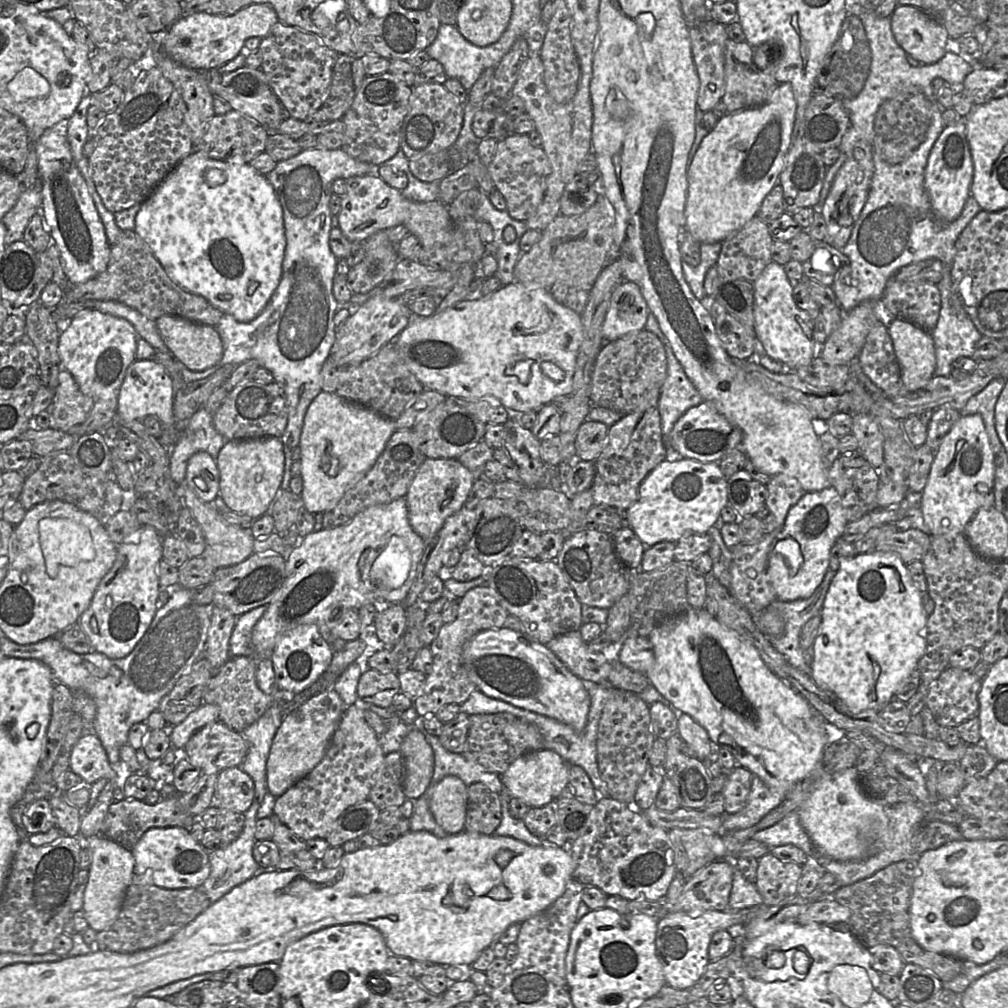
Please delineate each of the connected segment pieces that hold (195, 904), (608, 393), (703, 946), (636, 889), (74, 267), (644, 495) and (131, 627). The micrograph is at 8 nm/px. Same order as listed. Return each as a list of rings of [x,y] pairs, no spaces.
[[[134,873],[116,921],[110,928],[97,932],[96,950],[126,954],[160,945],[193,921],[210,904],[202,885],[165,889],[146,883],[139,874]]]
[[[646,328],[605,342],[592,371],[591,408],[598,406],[627,415],[635,410],[658,406],[666,375],[665,346],[656,334]]]
[[[762,903],[739,911],[709,910],[697,917],[690,917],[684,912],[674,912],[660,918],[657,922],[656,952],[666,984],[675,989],[686,989],[694,985],[710,962],[708,949],[713,934],[734,926],[743,926],[765,913],[769,907]]]
[[[610,797],[599,798],[591,811],[585,832],[567,845],[575,868],[573,878],[584,886],[595,886],[605,894],[627,900],[658,900],[663,898],[677,873],[668,830],[652,825],[642,813]]]
[[[58,122],[53,128],[45,130],[36,142],[36,154],[45,225],[60,252],[70,284],[85,283],[106,270],[110,245],[86,182],[74,163],[67,139],[67,125]]]
[[[690,458],[664,460],[641,482],[637,500],[626,510],[629,526],[646,547],[659,542],[678,542],[685,535],[706,534],[713,525],[722,526],[721,510],[728,504],[727,479],[717,462],[700,462]]]
[[[141,525],[138,533],[130,539],[130,541],[125,541],[117,545],[117,558],[109,570],[109,572],[102,578],[100,581],[97,590],[92,598],[92,601],[89,607],[81,614],[78,623],[80,624],[83,631],[87,634],[90,639],[91,644],[93,645],[95,651],[98,651],[111,659],[119,659],[127,656],[138,644],[141,638],[144,636],[146,631],[148,630],[155,613],[158,609],[158,595],[159,595],[159,578],[158,578],[158,564],[159,561],[163,558],[162,556],[162,537],[160,534],[152,527],[148,525]]]

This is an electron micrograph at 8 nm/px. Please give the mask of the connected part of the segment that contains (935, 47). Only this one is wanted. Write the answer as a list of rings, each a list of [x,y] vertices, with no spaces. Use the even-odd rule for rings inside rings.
[[[897,5],[890,16],[897,44],[920,64],[933,64],[950,50],[950,38],[940,21],[920,9]]]

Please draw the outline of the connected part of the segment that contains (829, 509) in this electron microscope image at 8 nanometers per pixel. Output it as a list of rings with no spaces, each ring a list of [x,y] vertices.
[[[834,487],[805,493],[793,505],[768,554],[767,576],[779,601],[809,598],[829,570],[830,551],[847,525],[847,508]]]

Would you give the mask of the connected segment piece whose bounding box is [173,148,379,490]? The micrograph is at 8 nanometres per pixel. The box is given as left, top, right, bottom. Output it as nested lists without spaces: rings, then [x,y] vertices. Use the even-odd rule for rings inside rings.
[[[341,148],[302,150],[296,156],[277,162],[276,167],[265,175],[281,204],[286,236],[282,277],[277,289],[264,310],[250,322],[239,322],[231,315],[223,314],[215,327],[223,343],[223,356],[217,365],[192,371],[175,359],[179,374],[173,377],[173,397],[184,383],[207,378],[225,364],[239,365],[256,359],[260,367],[271,371],[274,381],[285,393],[288,410],[287,426],[281,436],[285,455],[282,490],[289,489],[293,477],[292,452],[299,445],[307,409],[322,392],[321,369],[335,343],[333,320],[339,303],[333,295],[338,259],[329,246],[332,183],[338,178],[378,176],[378,169],[379,166],[352,158]]]

